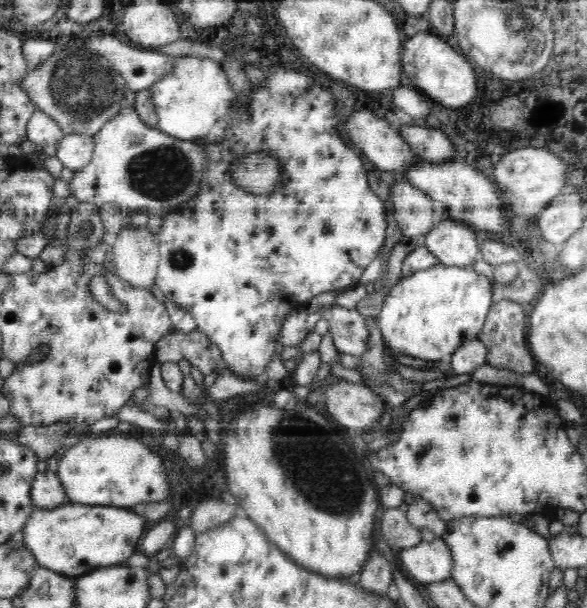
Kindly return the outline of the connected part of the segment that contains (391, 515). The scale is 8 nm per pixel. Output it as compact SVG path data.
M405 507L387 508L382 514L382 534L394 550L407 549L421 541L421 530L409 524Z

